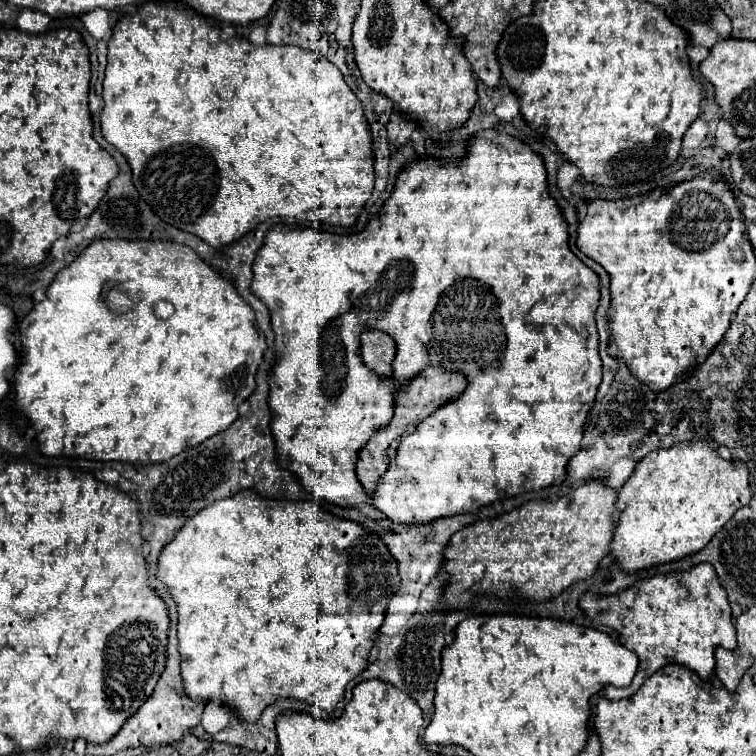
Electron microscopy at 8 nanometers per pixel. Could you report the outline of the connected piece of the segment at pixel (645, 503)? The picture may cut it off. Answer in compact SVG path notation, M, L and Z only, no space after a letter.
M678 442L668 450L654 450L646 458L638 460L630 480L618 490L616 498L616 528L610 544L610 554L624 574L636 574L656 564L680 560L688 554L702 550L710 538L734 516L736 510L750 502L748 470L740 460L726 462L718 456L718 450L710 442Z

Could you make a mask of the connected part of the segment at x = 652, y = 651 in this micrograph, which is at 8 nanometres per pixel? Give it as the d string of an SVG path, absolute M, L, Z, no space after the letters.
M698 564L678 574L658 574L648 580L638 580L636 586L616 596L598 596L586 592L578 606L594 624L602 624L618 632L622 646L640 656L638 674L628 690L614 690L610 686L606 688L608 698L624 698L634 694L646 678L666 664L682 664L684 668L696 670L700 678L706 680L714 670L714 650L720 646L726 650L736 648L736 628L732 624L732 610L726 590L722 590L710 564Z

